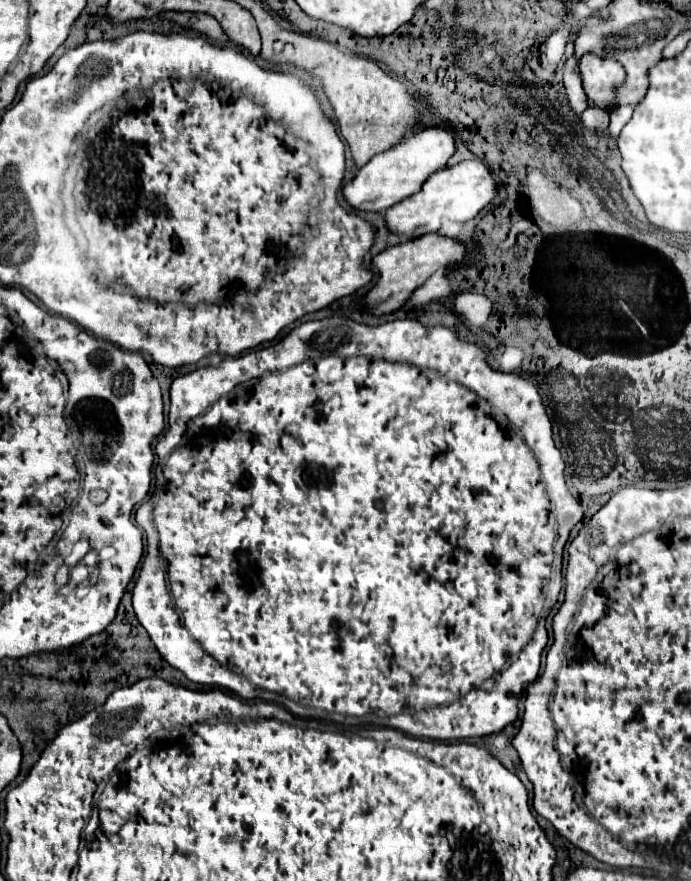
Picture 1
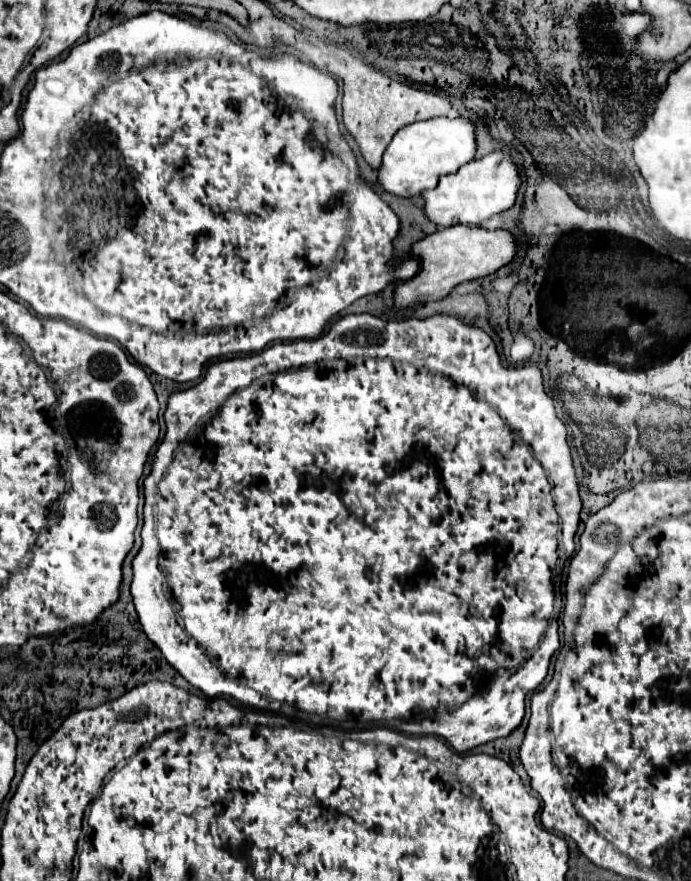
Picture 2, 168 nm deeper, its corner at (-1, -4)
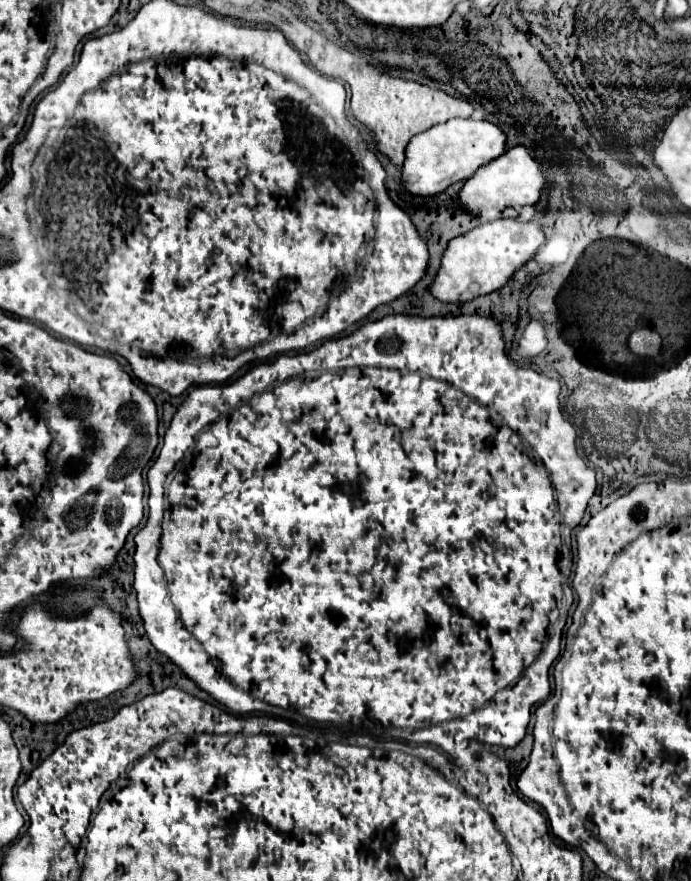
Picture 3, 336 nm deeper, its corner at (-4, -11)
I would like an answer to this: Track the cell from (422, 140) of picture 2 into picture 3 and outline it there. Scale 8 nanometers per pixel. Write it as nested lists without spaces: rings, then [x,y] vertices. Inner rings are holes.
[[[451,119],[411,139],[411,145],[407,145],[407,163],[403,163],[403,183],[413,195],[435,195],[453,183],[469,179],[481,165],[497,159],[507,149],[507,135],[495,123]]]

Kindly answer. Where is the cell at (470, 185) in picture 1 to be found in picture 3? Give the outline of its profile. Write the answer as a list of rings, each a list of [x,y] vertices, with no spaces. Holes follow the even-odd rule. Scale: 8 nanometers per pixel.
[[[517,145],[503,153],[503,157],[497,157],[495,161],[483,165],[473,177],[469,177],[461,191],[459,201],[471,209],[471,213],[479,215],[485,221],[505,219],[505,217],[517,217],[519,209],[525,205],[533,205],[541,199],[541,189],[545,187],[545,175],[541,171],[539,155],[533,147]]]

